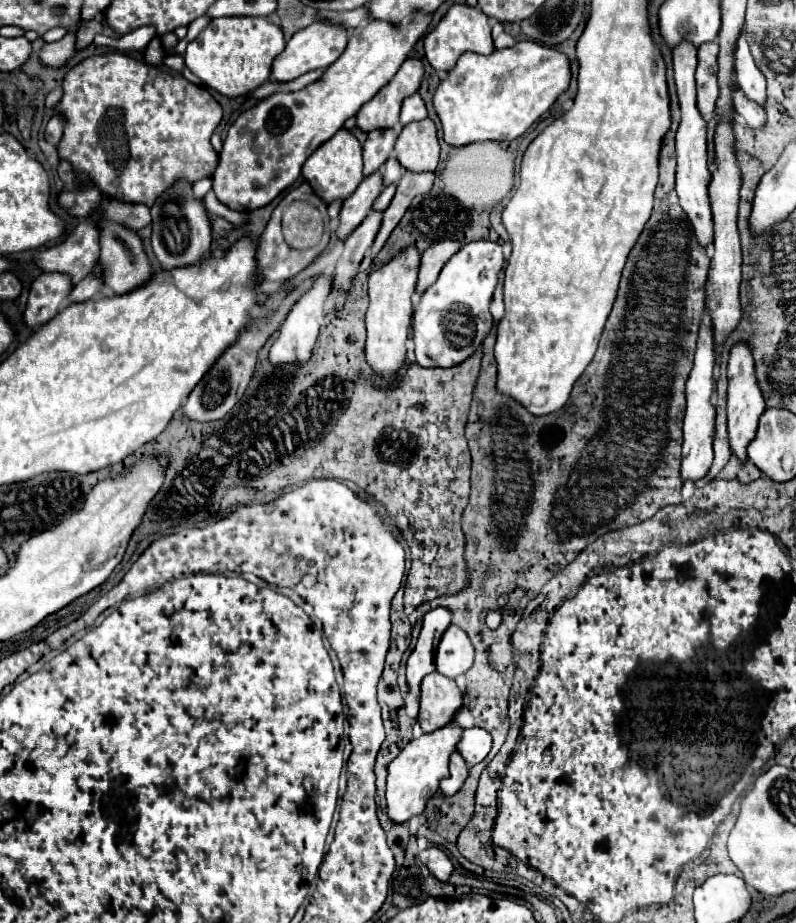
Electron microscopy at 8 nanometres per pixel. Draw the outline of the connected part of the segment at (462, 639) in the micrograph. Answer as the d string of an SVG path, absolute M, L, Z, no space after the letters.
M450 625L436 649L438 673L456 679L458 675L464 675L472 667L472 663L474 663L474 645L468 633L456 625Z

